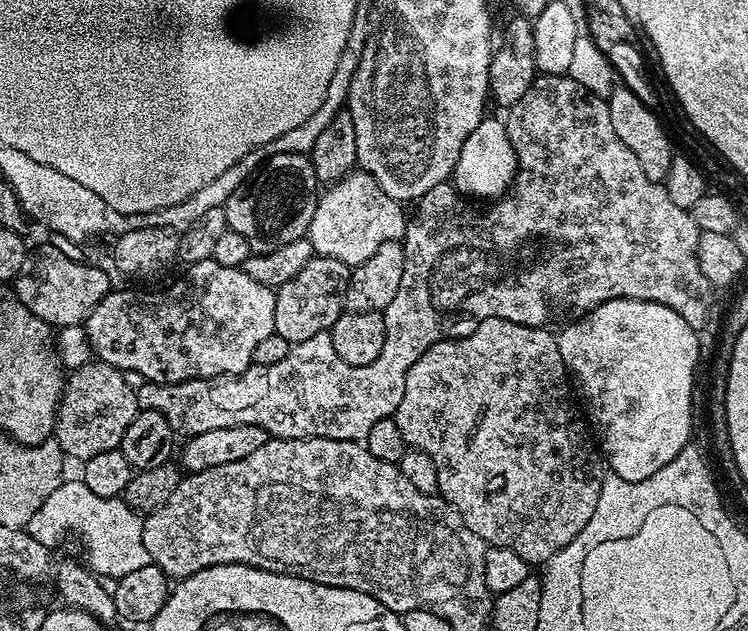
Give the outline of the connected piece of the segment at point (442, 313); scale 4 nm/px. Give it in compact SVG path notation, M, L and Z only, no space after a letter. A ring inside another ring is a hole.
M565 74L563 76L537 75L536 80L518 98L513 108L507 109L506 123L510 134L510 144L514 146L516 155L516 178L512 181L510 191L503 198L497 199L485 212L479 212L467 204L465 197L457 192L451 183L445 182L434 186L434 190L426 190L426 194L415 201L416 213L411 213L407 221L403 246L404 246L404 273L402 282L398 285L398 294L394 294L394 302L386 310L386 342L382 346L382 354L370 362L370 366L350 366L338 358L334 350L334 342L328 332L314 334L314 338L306 338L306 342L298 342L289 347L286 358L282 362L273 364L252 364L245 372L236 376L215 376L209 380L187 380L177 384L149 384L141 383L136 388L136 401L141 410L158 410L170 422L173 433L187 438L206 434L206 430L222 430L225 426L258 426L268 432L269 437L278 440L301 440L302 438L334 438L335 440L367 441L370 429L389 418L395 417L398 410L398 402L402 402L402 390L406 390L406 374L410 374L410 366L430 350L430 346L437 344L439 340L461 340L463 336L469 336L474 330L480 328L486 318L506 318L510 322L518 322L522 326L539 328L547 325L548 303L551 300L561 300L564 304L577 304L580 310L591 310L607 300L645 300L646 302L658 302L662 306L670 306L690 327L700 330L708 320L712 312L712 295L714 289L710 282L706 282L706 274L702 274L702 266L698 266L698 242L700 241L700 228L694 222L691 211L682 206L674 206L670 202L670 194L664 192L663 183L646 178L642 165L634 153L628 149L626 142L618 138L614 131L614 125L610 123L610 110L608 101L603 96L594 96L587 92L579 82Z

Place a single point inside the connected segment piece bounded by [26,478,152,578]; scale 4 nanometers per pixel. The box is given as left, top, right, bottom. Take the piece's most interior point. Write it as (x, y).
(111, 531)

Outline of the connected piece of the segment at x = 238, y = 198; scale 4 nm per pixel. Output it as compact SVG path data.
M299 150L276 152L260 169L243 180L224 203L228 228L250 242L253 253L278 250L289 242L305 239L314 218L318 199L318 181L308 154Z

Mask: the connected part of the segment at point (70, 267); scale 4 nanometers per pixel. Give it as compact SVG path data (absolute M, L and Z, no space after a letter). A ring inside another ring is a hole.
M40 248L37 252L29 251L14 281L14 291L22 306L26 306L30 314L42 318L42 322L46 322L56 330L83 325L94 310L94 306L98 306L98 302L102 302L102 298L106 298L106 294L113 291L113 288L114 283L112 284L111 278L102 269L95 268L92 264L83 264L82 261L67 256L60 248Z

